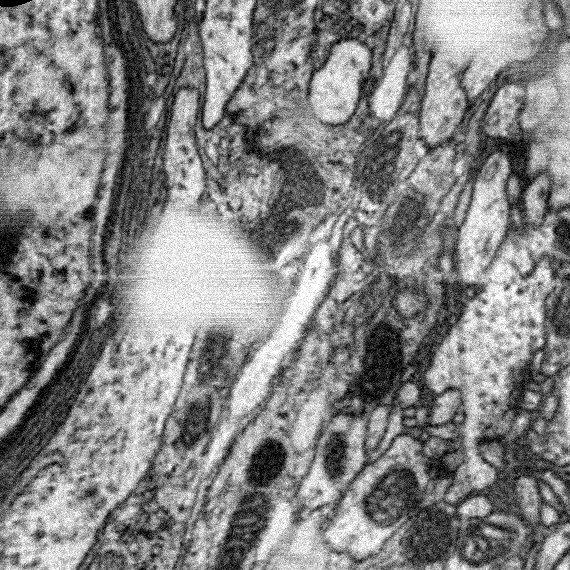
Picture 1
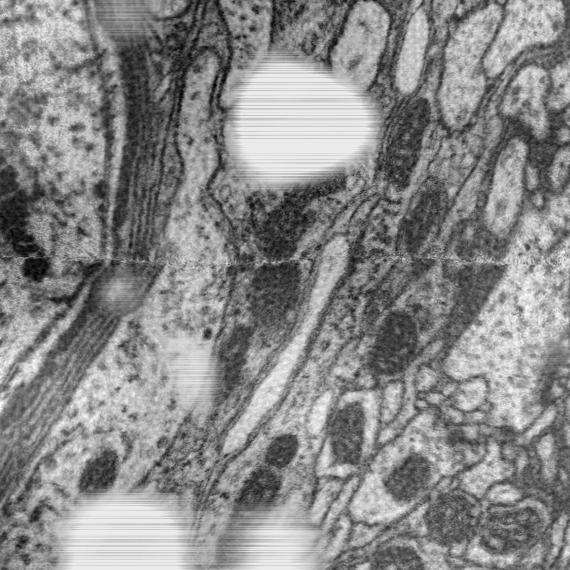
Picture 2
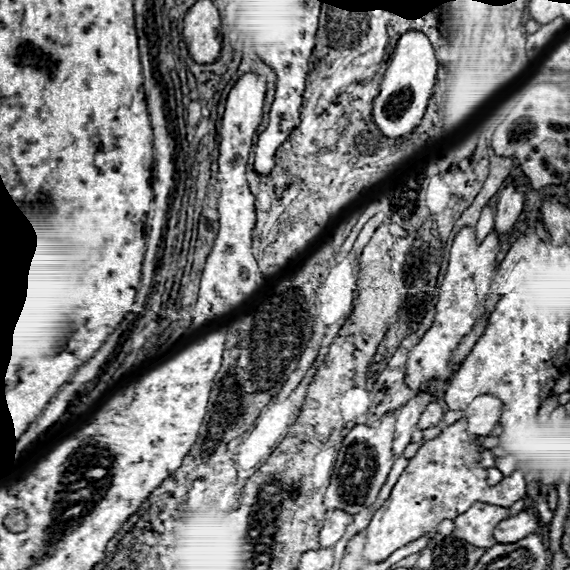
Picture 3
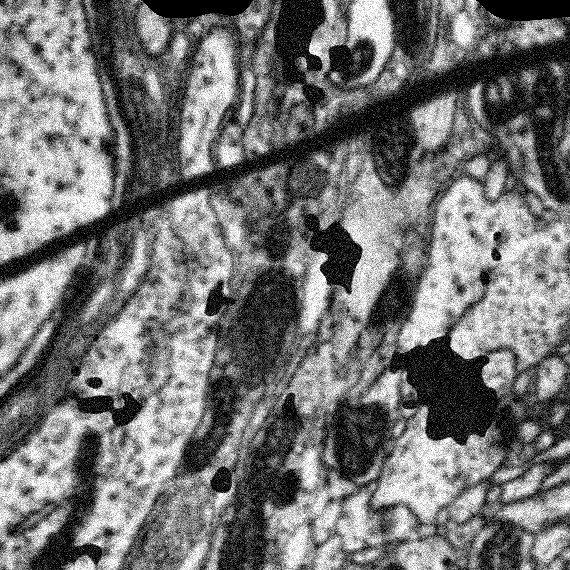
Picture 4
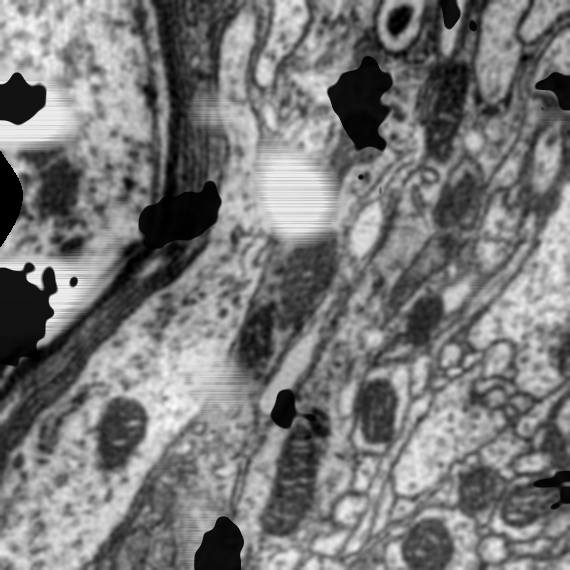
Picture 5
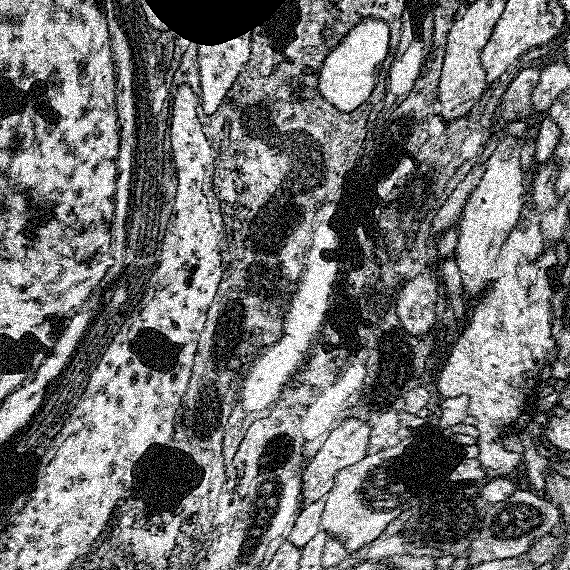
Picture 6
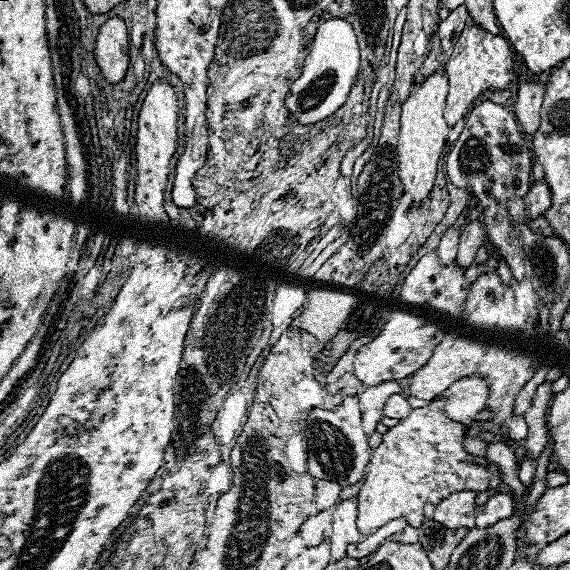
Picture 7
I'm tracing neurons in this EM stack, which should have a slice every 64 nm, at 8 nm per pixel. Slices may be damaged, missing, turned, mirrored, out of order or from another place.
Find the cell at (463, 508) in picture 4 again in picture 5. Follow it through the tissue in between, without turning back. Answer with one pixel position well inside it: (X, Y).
(497, 456)

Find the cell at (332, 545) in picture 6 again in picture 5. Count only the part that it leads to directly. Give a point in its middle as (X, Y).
(403, 509)

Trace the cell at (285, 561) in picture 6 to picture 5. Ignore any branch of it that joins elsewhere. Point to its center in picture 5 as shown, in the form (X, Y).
(347, 514)

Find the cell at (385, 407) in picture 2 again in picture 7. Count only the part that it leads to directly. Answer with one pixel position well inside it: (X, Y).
(370, 403)

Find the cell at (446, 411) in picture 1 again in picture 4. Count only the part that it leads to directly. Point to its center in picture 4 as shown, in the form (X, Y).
(495, 375)

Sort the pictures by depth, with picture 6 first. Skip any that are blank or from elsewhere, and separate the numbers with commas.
6, 1, 2, 5, 3, 7, 4

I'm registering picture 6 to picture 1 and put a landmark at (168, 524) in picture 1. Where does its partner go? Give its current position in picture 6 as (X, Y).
(189, 505)

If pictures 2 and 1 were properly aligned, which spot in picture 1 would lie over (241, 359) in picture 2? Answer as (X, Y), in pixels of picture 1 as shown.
(223, 346)

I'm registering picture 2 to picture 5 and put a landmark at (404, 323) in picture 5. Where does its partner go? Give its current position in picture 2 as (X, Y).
(377, 344)

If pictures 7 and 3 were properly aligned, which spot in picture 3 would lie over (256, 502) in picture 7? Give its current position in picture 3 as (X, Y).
(260, 531)

